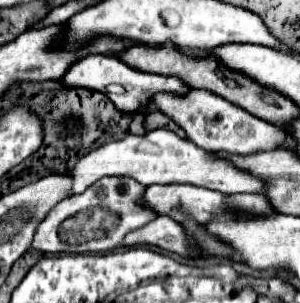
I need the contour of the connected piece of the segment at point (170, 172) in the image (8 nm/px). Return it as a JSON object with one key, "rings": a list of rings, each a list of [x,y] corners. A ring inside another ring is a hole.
{"rings":[[[166,128],[150,130],[142,136],[128,134],[122,140],[104,144],[98,150],[92,150],[84,158],[80,158],[70,174],[74,176],[72,194],[84,192],[90,184],[94,184],[96,180],[104,176],[132,176],[144,186],[174,184],[174,182],[192,184],[192,186],[202,186],[210,190],[220,190],[224,194],[266,192],[268,190],[268,182],[262,176],[254,176],[252,172],[234,166],[230,160],[218,158],[214,152],[202,150],[192,140],[180,138],[176,132],[166,130]]]}

